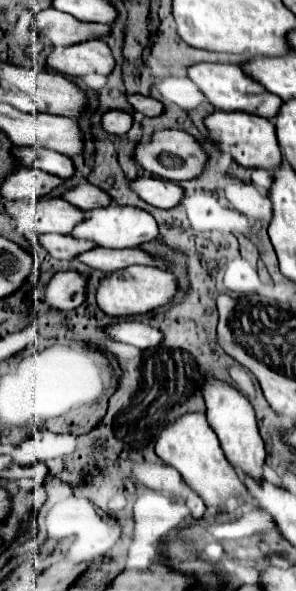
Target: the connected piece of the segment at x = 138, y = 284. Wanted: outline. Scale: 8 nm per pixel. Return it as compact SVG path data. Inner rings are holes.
M128 266L120 272L106 274L100 278L96 288L96 302L102 312L108 316L130 316L130 314L146 314L162 304L168 304L176 292L176 278L170 272L152 266Z

